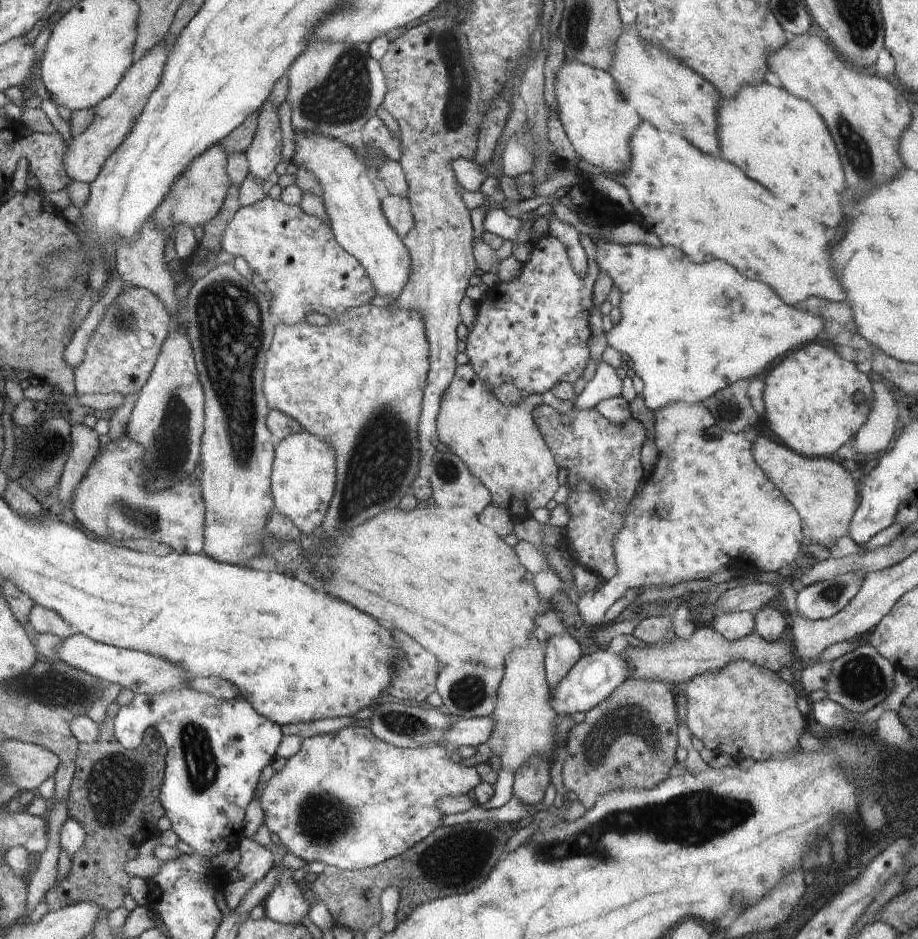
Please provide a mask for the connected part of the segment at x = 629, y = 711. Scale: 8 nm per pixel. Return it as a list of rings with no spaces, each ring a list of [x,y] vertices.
[[[629,677],[606,700],[586,712],[586,718],[569,731],[570,736],[566,742],[568,756],[564,760],[562,780],[568,791],[574,792],[587,810],[591,810],[603,797],[617,789],[650,791],[668,779],[670,768],[676,762],[678,748],[676,730],[679,720],[676,720],[675,697],[666,681]]]

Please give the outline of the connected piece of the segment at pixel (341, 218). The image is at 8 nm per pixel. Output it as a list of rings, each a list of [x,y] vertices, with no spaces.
[[[311,133],[298,134],[296,144],[296,153],[291,162],[306,168],[319,179],[323,189],[322,201],[337,242],[365,268],[377,296],[398,299],[412,272],[410,252],[385,218],[373,178],[367,173],[366,162],[338,139]]]

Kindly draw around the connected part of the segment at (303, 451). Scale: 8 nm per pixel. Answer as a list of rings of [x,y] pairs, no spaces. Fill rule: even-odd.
[[[303,430],[278,444],[272,471],[273,502],[277,512],[298,528],[301,537],[310,537],[320,529],[332,505],[336,483],[336,454],[325,439]]]

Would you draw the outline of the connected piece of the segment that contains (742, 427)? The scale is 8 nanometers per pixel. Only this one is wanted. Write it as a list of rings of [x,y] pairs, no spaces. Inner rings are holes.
[[[763,375],[751,378],[750,381],[736,381],[720,393],[705,398],[701,404],[714,415],[718,428],[733,433],[746,431],[748,426],[754,426],[758,422],[758,414],[765,414],[762,400],[764,380]],[[750,399],[753,399],[753,404],[750,404]]]

